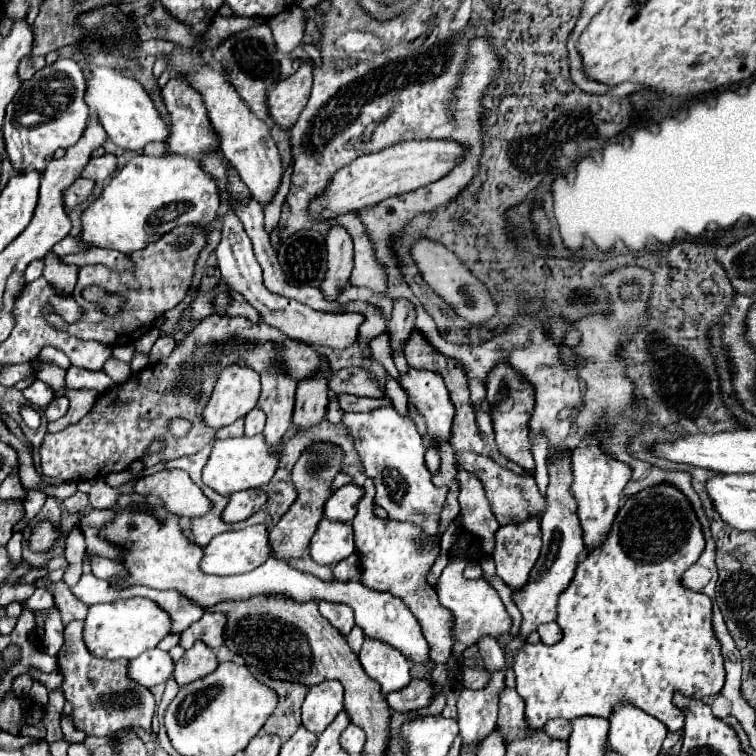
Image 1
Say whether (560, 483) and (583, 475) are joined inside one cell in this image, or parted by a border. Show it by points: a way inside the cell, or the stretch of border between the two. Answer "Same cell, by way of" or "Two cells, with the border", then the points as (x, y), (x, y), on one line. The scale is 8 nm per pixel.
Two cells, with the border (570, 455), (573, 473), (571, 490), (578, 504), (577, 514), (581, 530), (583, 531), (585, 553)

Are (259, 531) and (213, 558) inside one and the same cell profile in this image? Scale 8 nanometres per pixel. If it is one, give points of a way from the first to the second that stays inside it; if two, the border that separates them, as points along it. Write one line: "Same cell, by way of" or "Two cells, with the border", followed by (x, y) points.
Same cell, by way of (235, 541)

